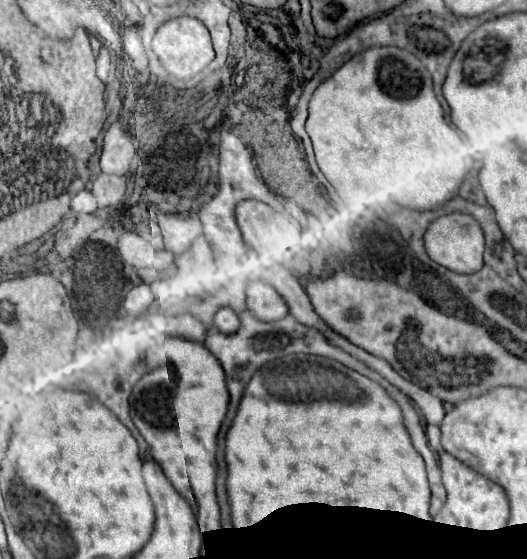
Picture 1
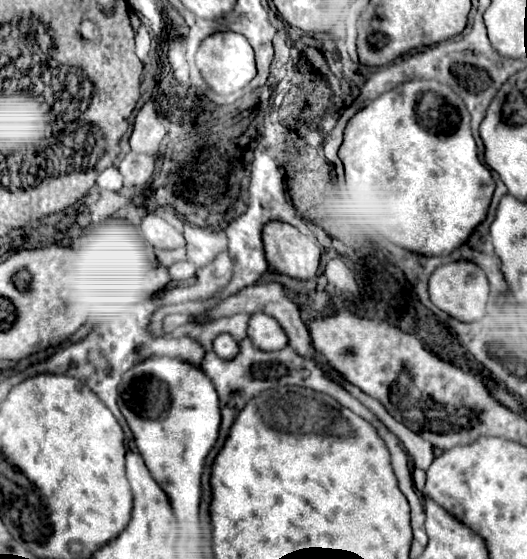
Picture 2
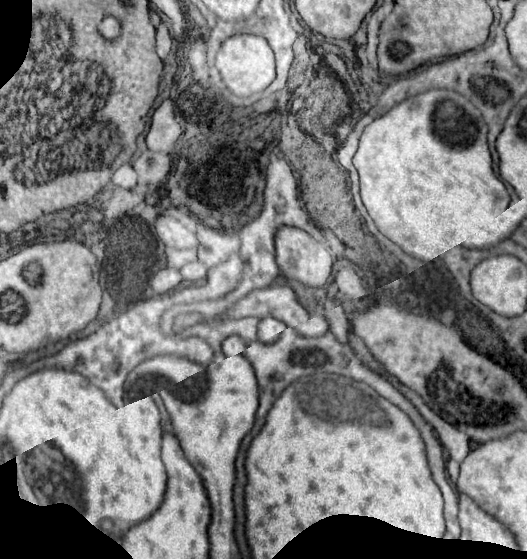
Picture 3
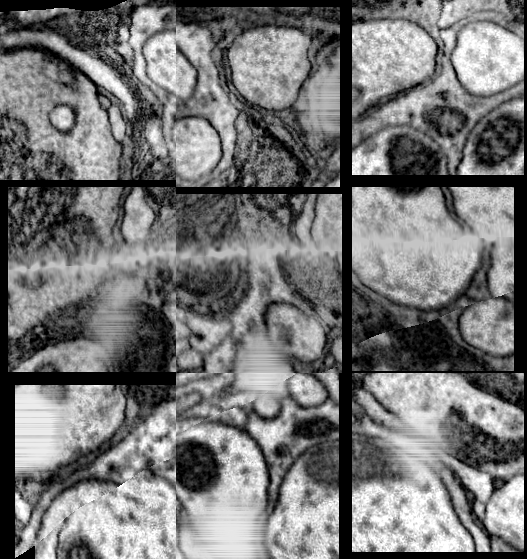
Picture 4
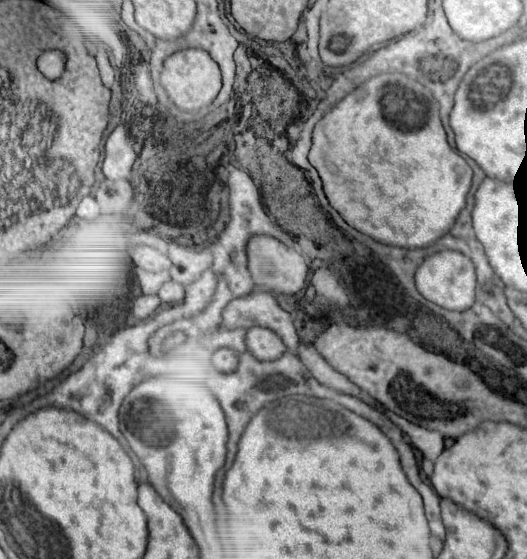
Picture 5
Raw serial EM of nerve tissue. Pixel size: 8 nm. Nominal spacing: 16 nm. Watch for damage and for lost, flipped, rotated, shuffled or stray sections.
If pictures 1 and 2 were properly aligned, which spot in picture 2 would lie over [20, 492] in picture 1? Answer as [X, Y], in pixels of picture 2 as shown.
[1, 470]

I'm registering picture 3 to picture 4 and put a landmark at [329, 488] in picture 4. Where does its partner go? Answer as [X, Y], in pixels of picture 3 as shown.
[317, 420]

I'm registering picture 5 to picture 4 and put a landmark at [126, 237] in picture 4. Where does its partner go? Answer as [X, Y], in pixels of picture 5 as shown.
[108, 175]

